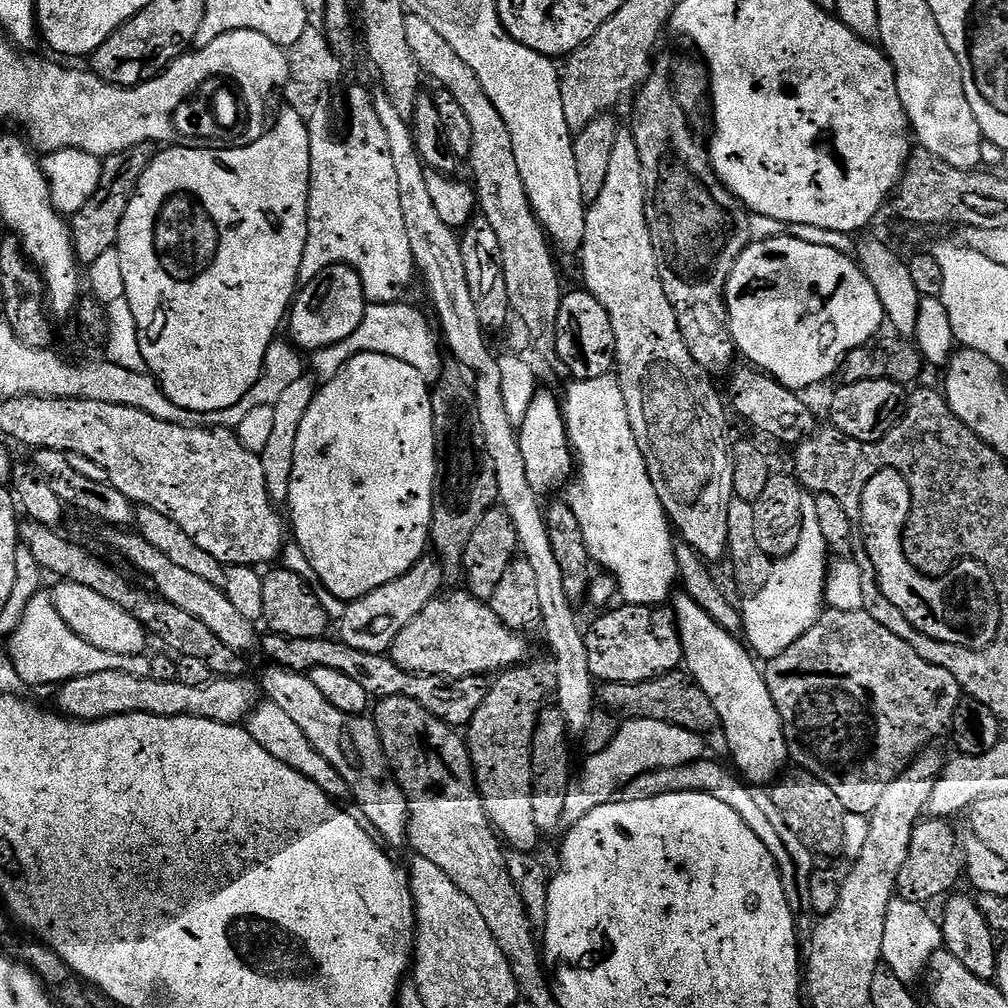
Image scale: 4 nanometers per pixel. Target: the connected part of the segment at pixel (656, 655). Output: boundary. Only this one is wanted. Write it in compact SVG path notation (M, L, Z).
M621 603L619 607L620 608L613 607L611 610L608 610L613 610L613 612L608 612L605 614L605 616L598 617L597 620L593 622L592 629L587 629L587 631L584 632L584 645L586 646L586 662L590 666L590 674L592 675L592 679L597 682L603 682L605 684L613 684L614 682L646 682L647 680L653 680L654 678L658 678L659 676L665 676L665 674L668 672L677 671L677 669L679 669L684 663L684 656L682 642L679 638L679 630L676 628L676 617L673 615L673 613L669 611L667 607L664 606L657 606L655 608L651 608L650 606L634 606L633 604Z

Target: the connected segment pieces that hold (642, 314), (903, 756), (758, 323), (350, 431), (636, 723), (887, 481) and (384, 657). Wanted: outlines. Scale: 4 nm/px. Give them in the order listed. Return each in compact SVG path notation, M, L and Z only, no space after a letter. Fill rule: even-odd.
M617 131L614 146L610 150L610 166L606 170L606 182L602 182L602 194L598 194L596 201L587 205L586 208L588 214L586 238L584 239L584 247L578 253L580 264L584 267L583 287L591 296L598 298L598 302L602 302L602 306L610 318L610 326L614 326L614 346L616 347L614 375L620 382L622 398L626 398L626 414L630 418L630 430L634 434L638 450L646 462L648 473L654 482L654 490L658 494L665 512L668 513L669 521L674 525L679 539L683 543L689 544L699 556L704 557L705 561L723 561L728 555L726 514L730 510L730 502L734 498L734 462L732 461L732 444L730 439L728 440L727 428L729 413L726 411L726 404L721 393L719 396L715 386L712 385L713 377L705 372L698 362L694 362L690 350L686 350L686 342L682 342L682 330L678 330L678 318L674 318L674 306L670 306L670 298L666 298L666 290L662 290L662 278L658 278L658 266L654 258L654 242L650 242L650 230L646 226L645 202L646 194L642 186L642 162L638 162L638 146L634 142L631 131Z
M833 608L822 611L817 621L792 646L788 646L777 657L769 659L763 665L762 673L766 686L769 688L770 694L773 695L774 706L777 708L778 714L781 715L782 730L785 734L791 763L797 769L804 769L817 776L826 786L834 790L847 813L866 817L871 817L874 806L878 806L878 802L882 798L882 790L886 790L886 786L890 786L890 782L895 780L925 748L936 742L943 732L945 735L951 729L954 710L962 699L962 693L954 674L920 658L912 646L904 642L902 638L898 638L896 634L891 633L886 626L874 622L873 618L870 618L869 614L864 611L851 612Z
M789 236L749 243L724 283L724 302L737 353L745 356L749 365L793 390L822 383L831 372L833 375L837 371L838 358L865 347L867 340L886 324L878 291L849 253L830 250L830 246L810 246L810 242Z
M358 353L344 364L344 368L319 389L310 402L310 410L302 418L302 426L298 426L298 442L294 442L294 470L290 478L290 490L286 501L287 515L290 517L290 532L294 542L302 546L302 554L314 566L314 577L321 580L323 591L334 594L339 600L351 602L378 590L378 586L386 586L386 582L394 582L402 574L406 574L425 555L432 535L432 495L436 485L436 443L434 442L434 422L432 421L432 393L429 381L413 366L397 358L387 357L380 353Z
M626 720L621 723L618 734L602 754L585 759L584 769L568 789L566 804L562 810L565 822L580 820L590 810L607 804L638 774L646 774L655 768L682 766L695 760L705 759L705 737L666 722L657 720Z
M893 468L876 472L864 486L858 526L876 569L880 591L917 632L928 638L973 650L988 647L1000 620L998 596L990 572L977 560L967 559L957 561L941 576L922 575L905 556L904 530L911 505L909 483Z
M275 634L263 637L264 656L273 665L289 668L291 672L307 673L314 668L326 670L342 670L349 678L354 678L366 690L369 698L383 698L385 696L405 696L418 706L430 710L434 718L452 725L460 730L474 718L478 706L486 698L489 685L483 676L463 676L457 680L446 676L421 676L418 672L404 672L388 654L366 654L366 650L354 650L354 646L346 646L339 638L290 638Z

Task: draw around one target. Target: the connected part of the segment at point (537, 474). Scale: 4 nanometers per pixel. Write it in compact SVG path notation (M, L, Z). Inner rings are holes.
M544 390L537 391L525 410L524 417L518 421L518 435L522 462L526 465L526 482L530 482L530 490L534 490L536 496L547 498L551 492L558 491L564 483L567 485L573 479L574 453L558 396Z

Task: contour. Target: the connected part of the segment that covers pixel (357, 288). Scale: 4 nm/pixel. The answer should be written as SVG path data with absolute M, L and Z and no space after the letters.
M331 264L330 266L326 266L313 280L307 281L297 291L292 302L292 307L286 317L286 332L288 328L289 336L287 336L287 339L297 349L303 350L308 354L313 354L320 348L330 347L335 343L342 342L350 334L354 333L354 330L358 328L358 324L362 322L365 307L364 287L362 286L360 275L348 264Z

